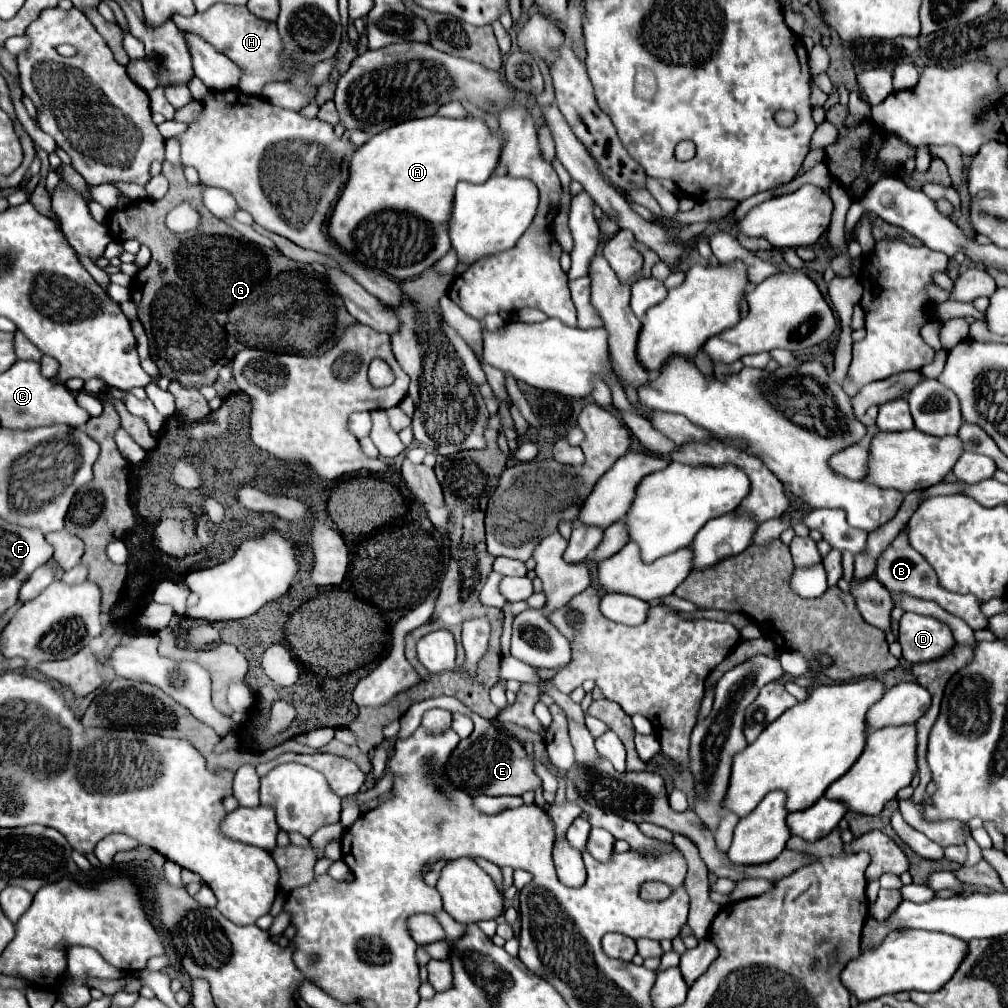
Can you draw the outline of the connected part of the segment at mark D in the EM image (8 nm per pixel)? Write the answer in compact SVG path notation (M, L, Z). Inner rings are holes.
M904 612L900 620L898 642L902 644L902 658L910 664L940 660L940 656L944 658L956 646L946 622L912 612Z

